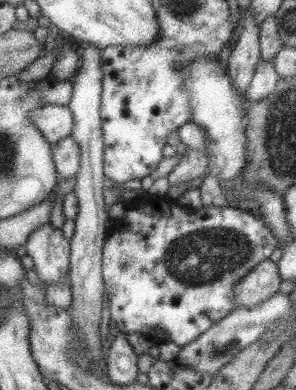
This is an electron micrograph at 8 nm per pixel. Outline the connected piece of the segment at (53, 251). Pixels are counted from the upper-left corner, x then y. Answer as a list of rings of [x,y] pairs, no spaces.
[[[44,223],[26,239],[24,247],[41,283],[53,285],[66,279],[70,243],[63,238],[60,229]]]

